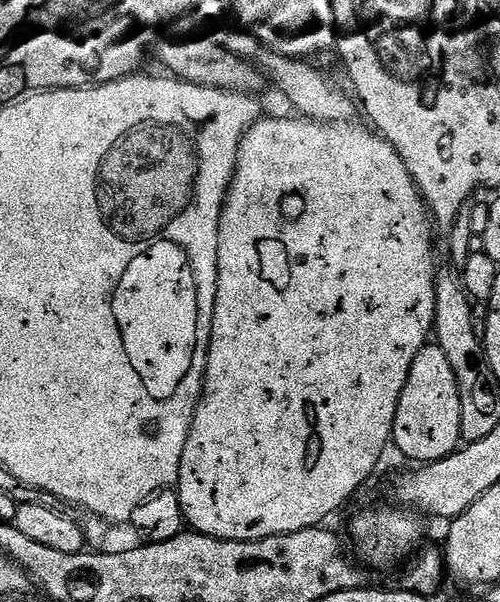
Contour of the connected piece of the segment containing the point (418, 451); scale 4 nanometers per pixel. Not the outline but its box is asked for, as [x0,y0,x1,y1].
[392,343,462,463]

